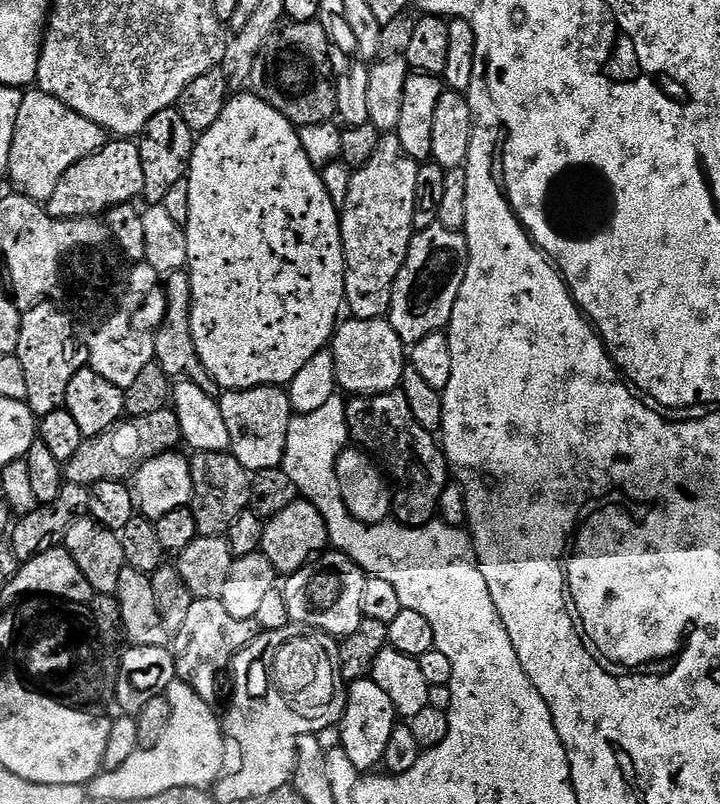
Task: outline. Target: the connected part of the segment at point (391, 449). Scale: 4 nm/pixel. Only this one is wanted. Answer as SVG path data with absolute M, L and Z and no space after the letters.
M403 391L352 396L349 401L344 408L349 437L363 451L382 462L385 469L392 468L391 479L400 483L400 492L398 488L398 494L392 498L395 519L410 528L433 523L442 490L450 482L448 459L444 457L444 449L437 437L418 426L414 414L410 414L410 402L406 402Z

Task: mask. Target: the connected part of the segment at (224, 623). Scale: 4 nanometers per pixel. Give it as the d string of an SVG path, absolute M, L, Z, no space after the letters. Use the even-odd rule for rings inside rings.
M193 599L190 611L186 613L186 622L174 636L174 653L177 677L190 685L207 704L215 705L220 688L216 679L231 669L235 660L247 644L251 644L258 635L255 619L239 620L229 614L223 599ZM176 644L176 646L175 646Z

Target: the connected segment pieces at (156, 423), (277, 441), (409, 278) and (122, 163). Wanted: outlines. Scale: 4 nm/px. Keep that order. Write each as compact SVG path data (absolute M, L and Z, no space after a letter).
M171 407L145 417L124 418L102 434L85 438L74 458L63 465L64 479L69 484L89 486L111 480L127 481L144 461L161 456L163 452L179 449L181 444L178 418Z
M280 386L263 388L237 388L219 397L222 419L230 430L230 451L243 468L249 472L261 472L281 467L286 454L286 438L294 411L287 391Z
M436 223L413 235L402 270L394 282L392 308L387 314L392 328L405 346L447 329L458 290L462 290L462 282L466 278L467 265L468 239L463 231L444 228Z
M112 138L100 151L82 158L54 186L54 192L46 201L46 212L55 220L96 218L119 204L132 204L144 195L142 182L142 158L140 145L128 138Z

